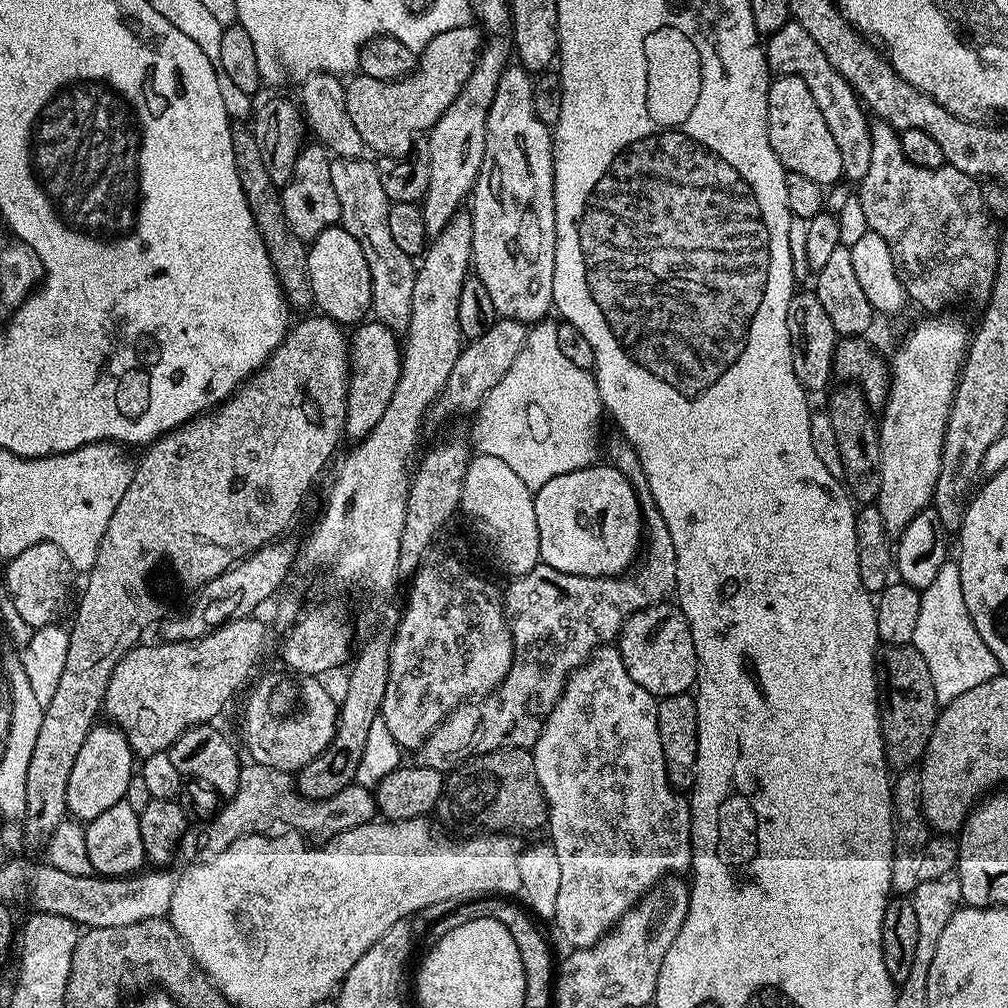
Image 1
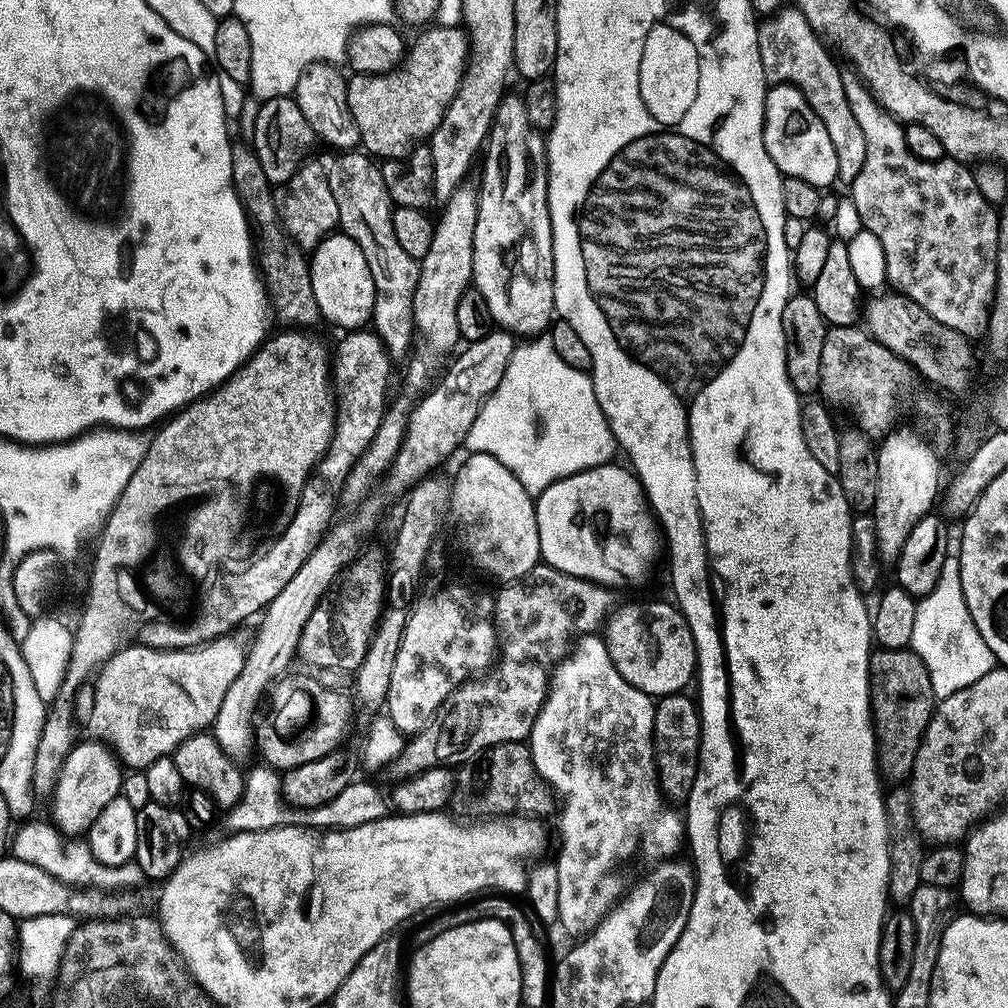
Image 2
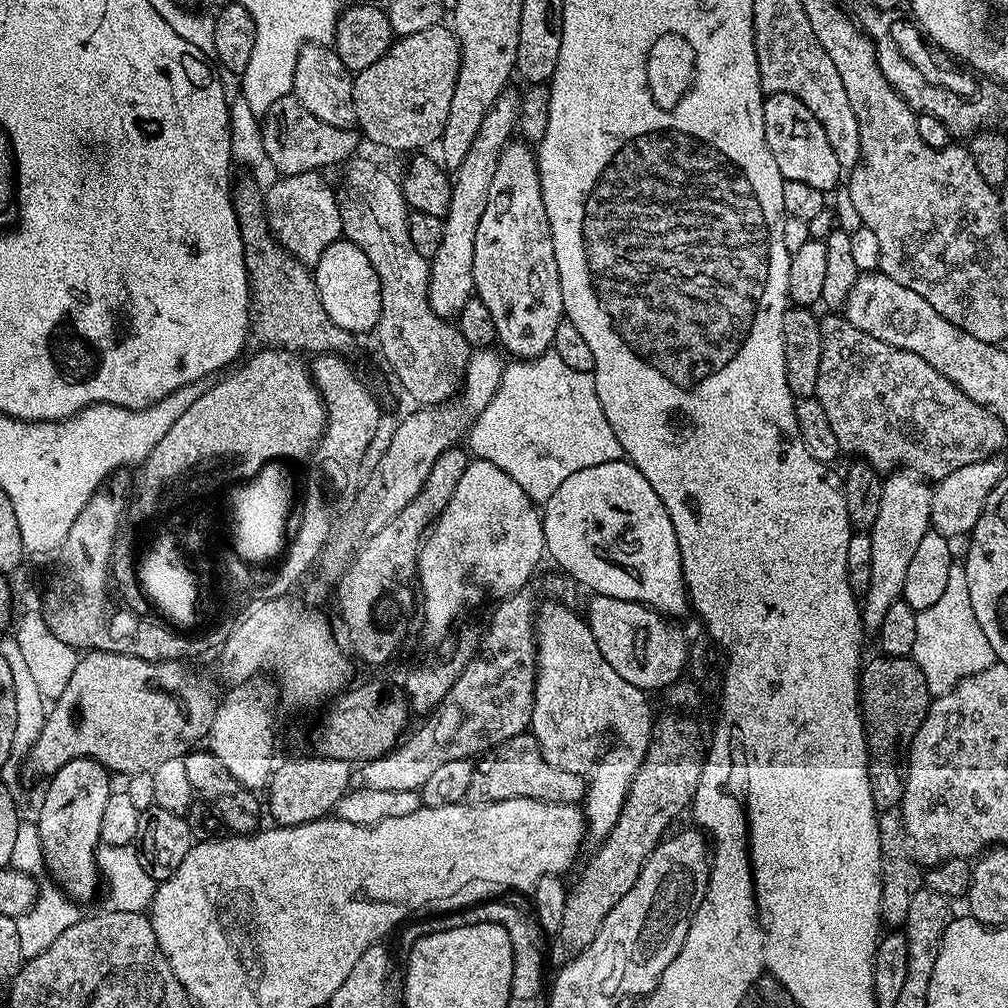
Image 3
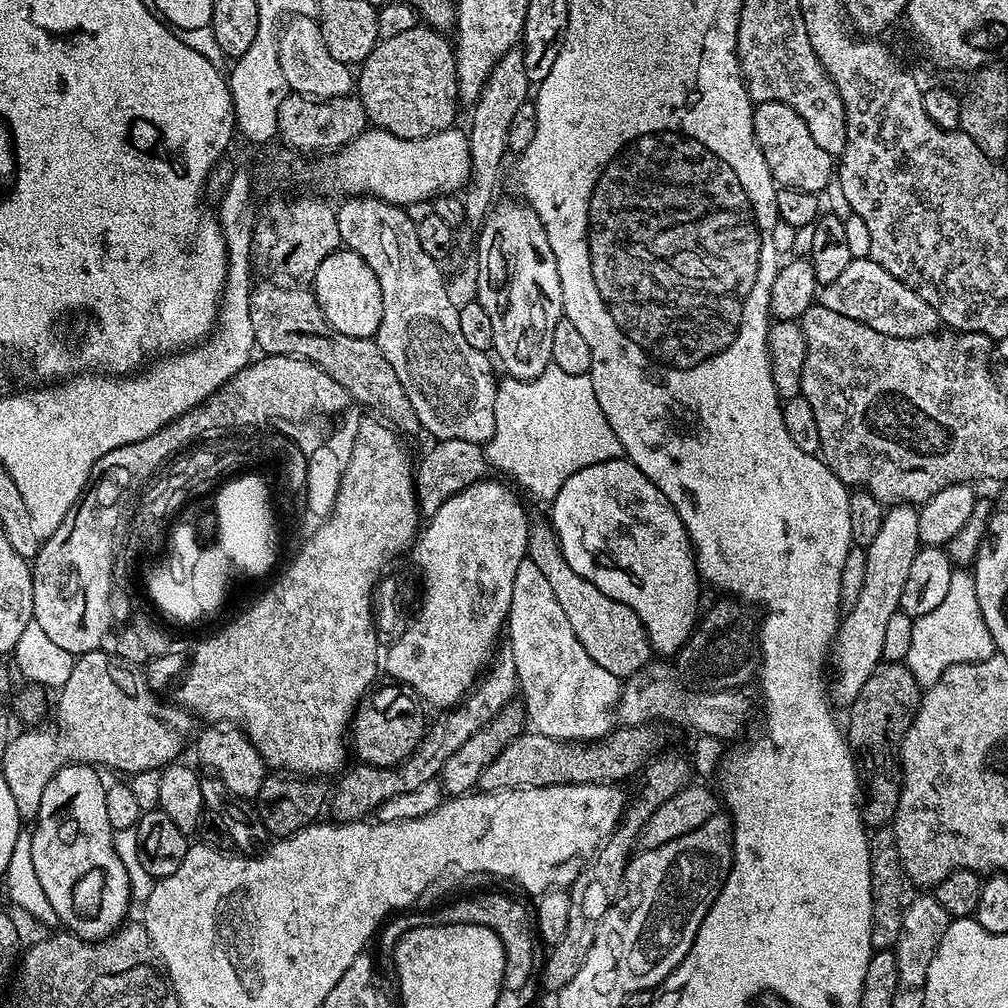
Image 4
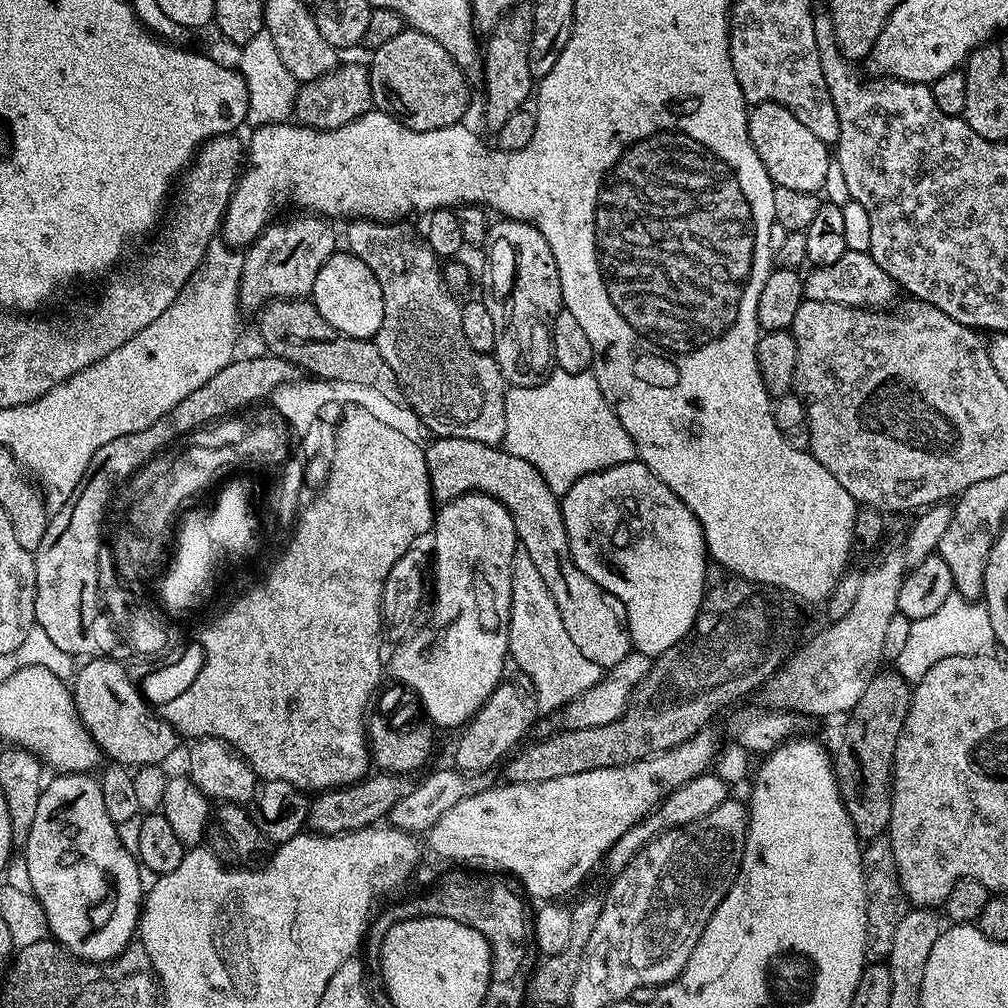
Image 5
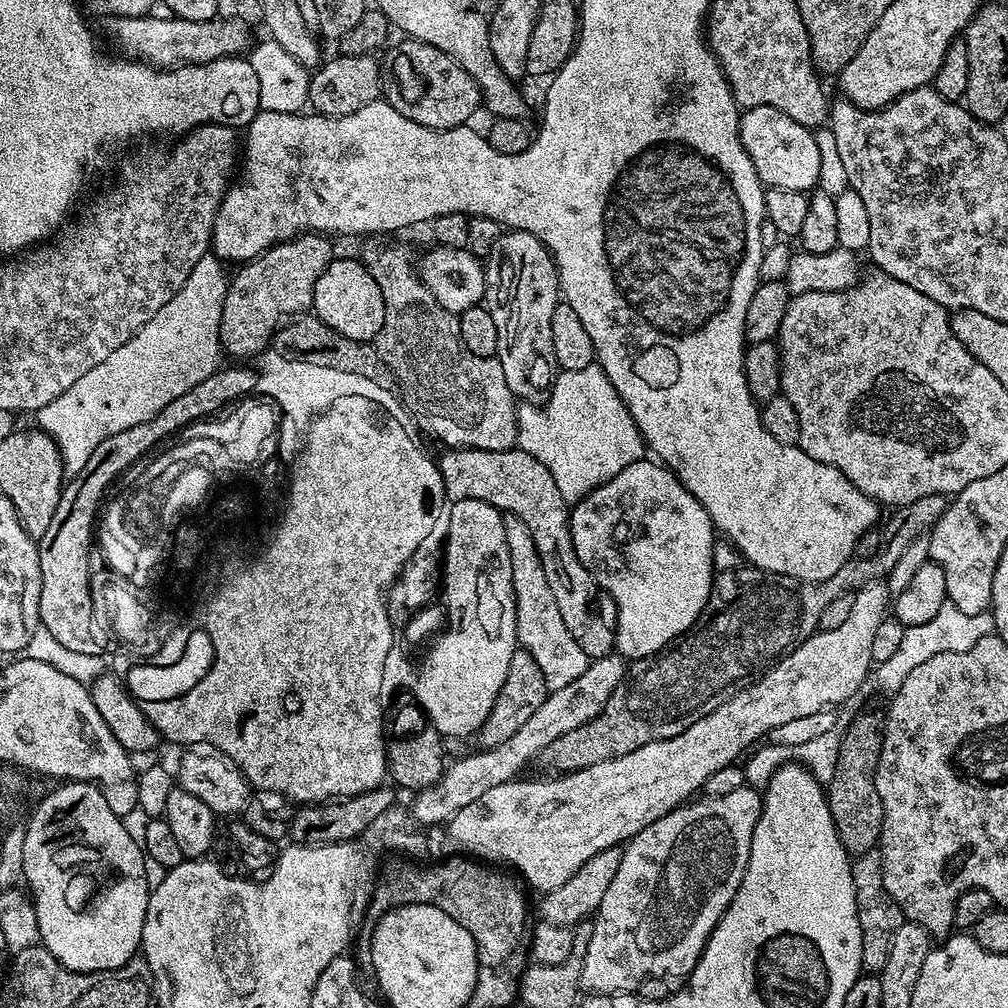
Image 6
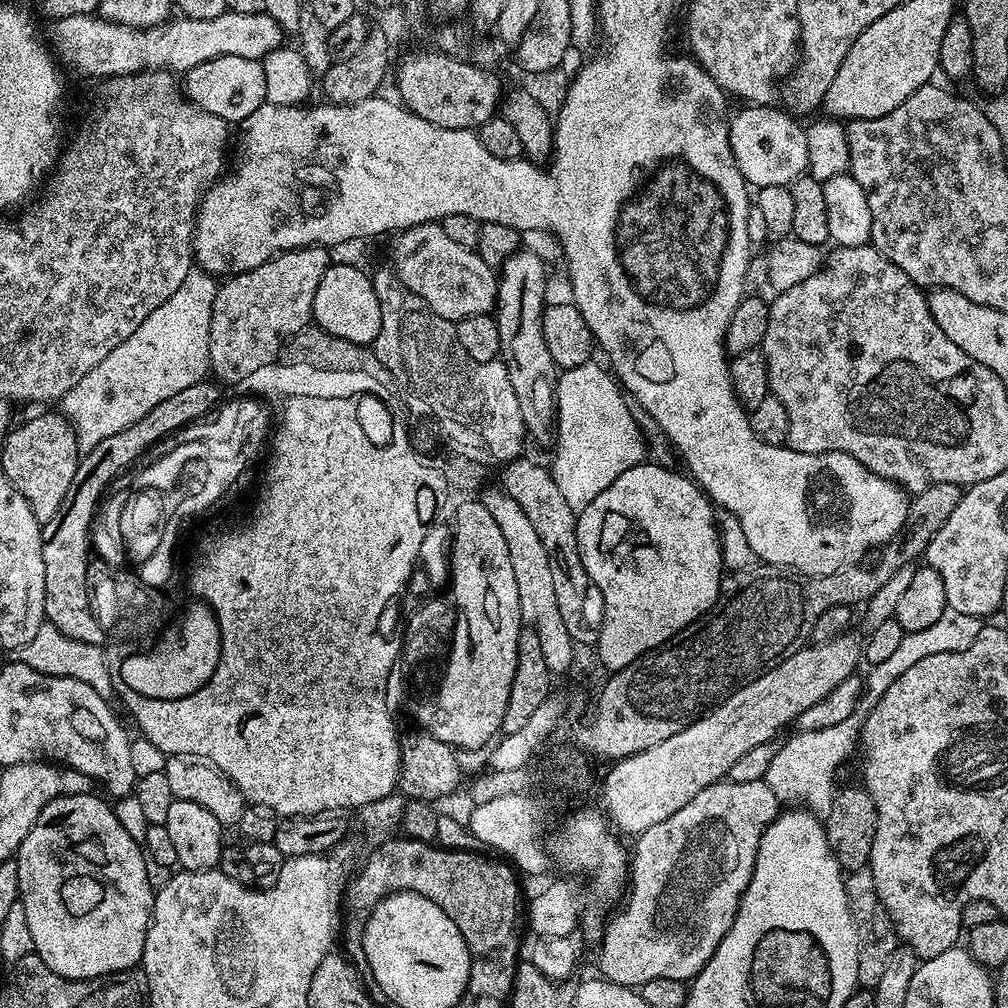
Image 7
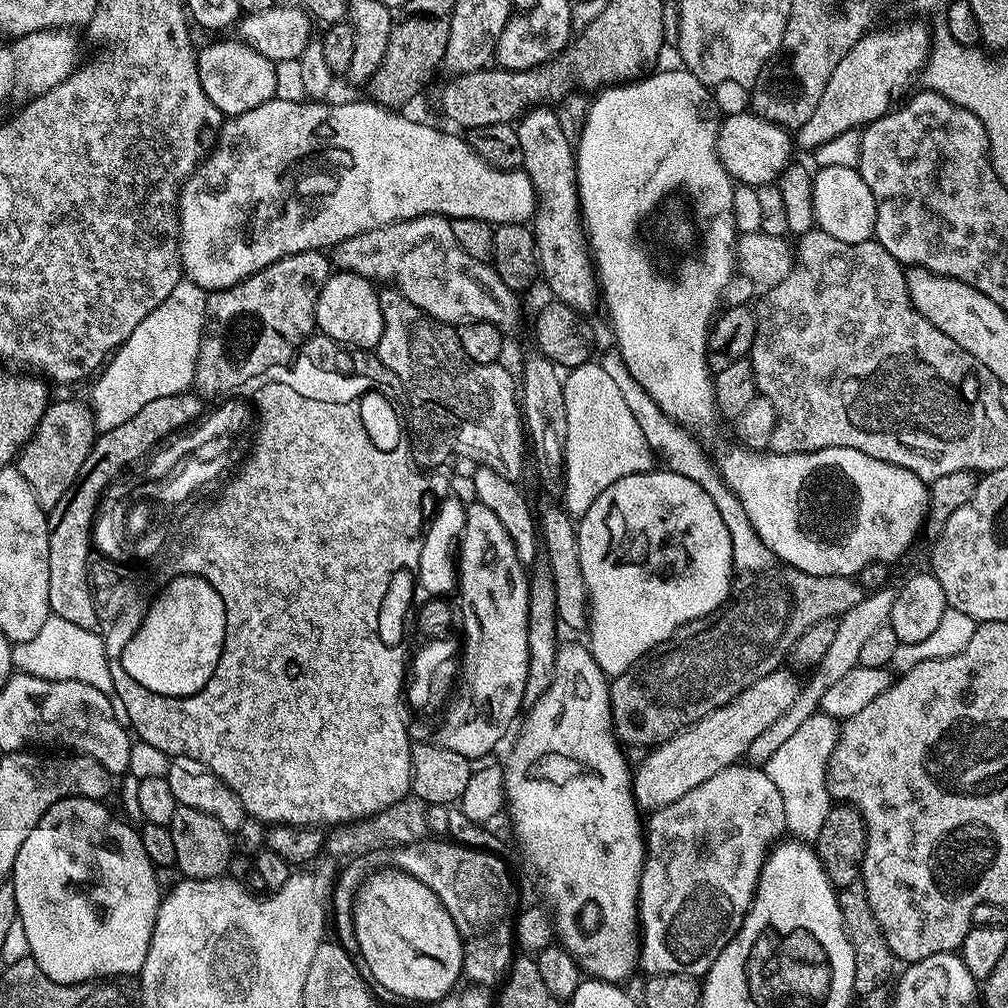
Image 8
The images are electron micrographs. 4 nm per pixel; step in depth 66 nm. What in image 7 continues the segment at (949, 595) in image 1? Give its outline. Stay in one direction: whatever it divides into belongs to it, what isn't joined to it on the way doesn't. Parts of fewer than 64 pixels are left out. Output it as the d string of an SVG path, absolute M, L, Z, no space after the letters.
M948 607L942 614L942 618L938 618L938 622L933 622L931 626L926 626L926 630L905 632L902 642L896 648L893 656L887 657L886 662L878 662L867 669L869 672L868 676L866 675L864 690L860 694L856 707L868 716L870 710L874 710L874 706L882 698L882 694L886 694L886 690L890 690L894 678L902 678L902 674L906 674L906 670L910 670L910 666L922 662L922 658L930 658L930 654L946 654L966 650L966 646L970 646L970 642L974 642L974 638L978 638L981 627L981 617L962 614L958 610Z

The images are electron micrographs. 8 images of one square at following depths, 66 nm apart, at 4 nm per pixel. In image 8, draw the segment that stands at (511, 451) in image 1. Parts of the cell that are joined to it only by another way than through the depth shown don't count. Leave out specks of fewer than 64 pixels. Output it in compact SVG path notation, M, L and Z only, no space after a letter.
M589 362L571 369L563 377L564 401L566 402L566 454L564 455L564 495L562 507L569 516L579 518L594 506L594 498L606 490L618 478L626 478L630 474L653 471L654 453L646 442L646 434L642 434L642 426L630 414L630 406L622 399L622 390L606 374L603 363Z

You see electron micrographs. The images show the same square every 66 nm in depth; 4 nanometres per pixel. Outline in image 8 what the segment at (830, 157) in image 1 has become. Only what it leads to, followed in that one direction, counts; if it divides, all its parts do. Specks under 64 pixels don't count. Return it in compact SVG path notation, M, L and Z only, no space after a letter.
M751 110L725 115L721 119L716 149L724 169L741 185L759 186L779 181L785 168L794 160L794 140L789 129L757 116Z

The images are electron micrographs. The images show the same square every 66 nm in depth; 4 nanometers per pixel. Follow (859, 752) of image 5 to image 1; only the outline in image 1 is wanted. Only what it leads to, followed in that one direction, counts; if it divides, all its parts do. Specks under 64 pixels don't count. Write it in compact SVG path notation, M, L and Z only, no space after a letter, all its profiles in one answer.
M913 643L881 647L876 657L876 686L884 758L888 761L889 769L911 769L924 759L924 751L938 715L938 701L934 694L934 678L930 678L930 666L926 666L926 658L922 658Z

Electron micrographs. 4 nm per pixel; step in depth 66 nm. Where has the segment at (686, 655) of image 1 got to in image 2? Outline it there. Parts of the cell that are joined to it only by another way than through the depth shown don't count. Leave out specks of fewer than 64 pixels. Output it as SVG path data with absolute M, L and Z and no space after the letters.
M660 600L646 605L645 608L640 604L624 604L620 609L618 608L607 617L602 628L604 645L618 670L618 674L622 674L622 678L626 678L626 682L630 682L630 686L642 690L653 698L669 696L675 692L684 692L691 680L693 683L698 669L694 634L680 609L676 607L675 603L663 604Z

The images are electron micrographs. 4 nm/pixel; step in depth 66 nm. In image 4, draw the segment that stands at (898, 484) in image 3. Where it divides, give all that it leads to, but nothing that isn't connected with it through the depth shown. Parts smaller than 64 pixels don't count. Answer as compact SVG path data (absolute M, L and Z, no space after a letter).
M894 504L885 511L884 521L874 542L866 545L866 582L858 602L841 619L840 629L836 631L835 641L830 649L831 667L836 667L836 685L830 688L830 696L837 705L851 706L858 698L866 678L884 660L884 644L888 619L900 611L902 589L906 586L906 577L910 574L910 565L914 563L914 554L921 548L918 534L918 511L910 504Z

